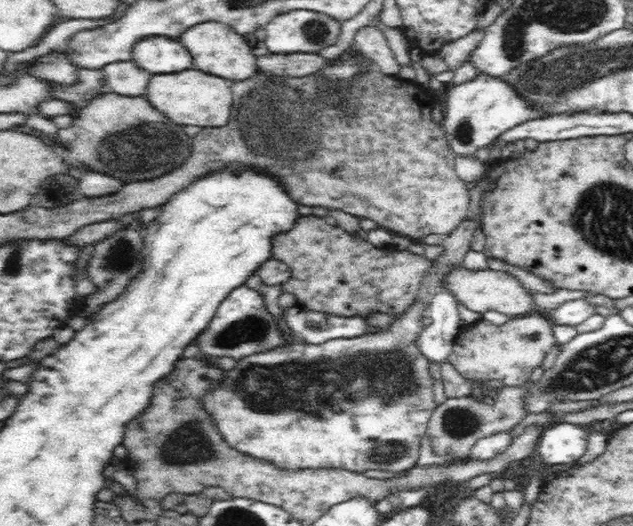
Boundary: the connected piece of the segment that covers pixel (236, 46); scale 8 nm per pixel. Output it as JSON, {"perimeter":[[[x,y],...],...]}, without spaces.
{"perimeter":[[[205,22],[199,26],[191,26],[185,34],[179,36],[179,42],[191,54],[193,68],[201,72],[215,74],[221,78],[231,78],[231,80],[245,80],[253,76],[257,70],[257,56],[253,54],[245,38],[219,22]]]}

